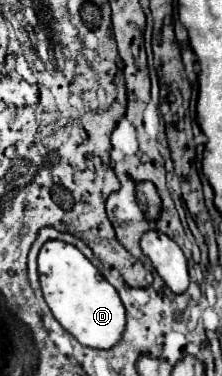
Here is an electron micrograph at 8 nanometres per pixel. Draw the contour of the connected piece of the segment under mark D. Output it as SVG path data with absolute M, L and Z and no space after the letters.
M49 240L39 252L39 280L47 306L55 320L73 334L83 346L109 350L125 330L125 308L117 290L103 278L103 274L71 244Z

